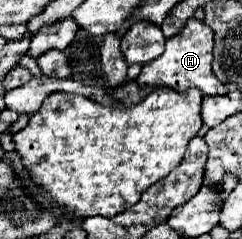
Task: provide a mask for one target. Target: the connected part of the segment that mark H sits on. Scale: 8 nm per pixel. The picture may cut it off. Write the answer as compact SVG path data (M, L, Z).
M190 18L180 34L166 40L164 54L142 66L142 72L138 74L136 82L142 86L144 84L158 88L168 86L178 92L186 92L190 86L196 86L206 96L226 94L226 86L212 72L212 48L214 48L214 34L210 32L210 28L206 28L204 22Z

